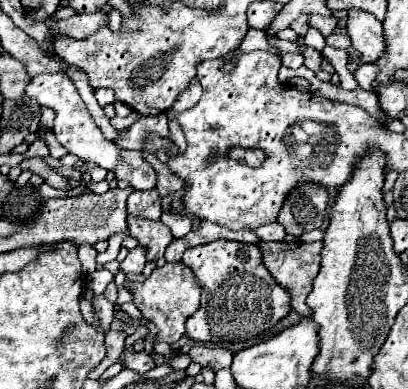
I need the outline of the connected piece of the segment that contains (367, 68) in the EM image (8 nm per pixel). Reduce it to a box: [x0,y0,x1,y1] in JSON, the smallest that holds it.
[354,62,379,93]

